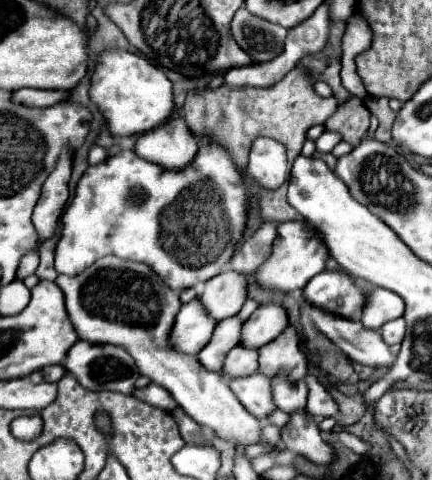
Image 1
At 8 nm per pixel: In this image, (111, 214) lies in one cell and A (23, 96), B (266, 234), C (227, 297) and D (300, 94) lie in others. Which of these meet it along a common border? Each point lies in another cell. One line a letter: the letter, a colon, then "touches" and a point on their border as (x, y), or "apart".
A: apart
B: touches (231, 258)
C: touches (214, 275)
D: touches (249, 150)

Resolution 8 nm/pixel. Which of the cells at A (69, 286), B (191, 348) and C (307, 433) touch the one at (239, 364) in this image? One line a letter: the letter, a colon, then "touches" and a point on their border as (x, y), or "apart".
A: touches (223, 375)
B: apart
C: apart

